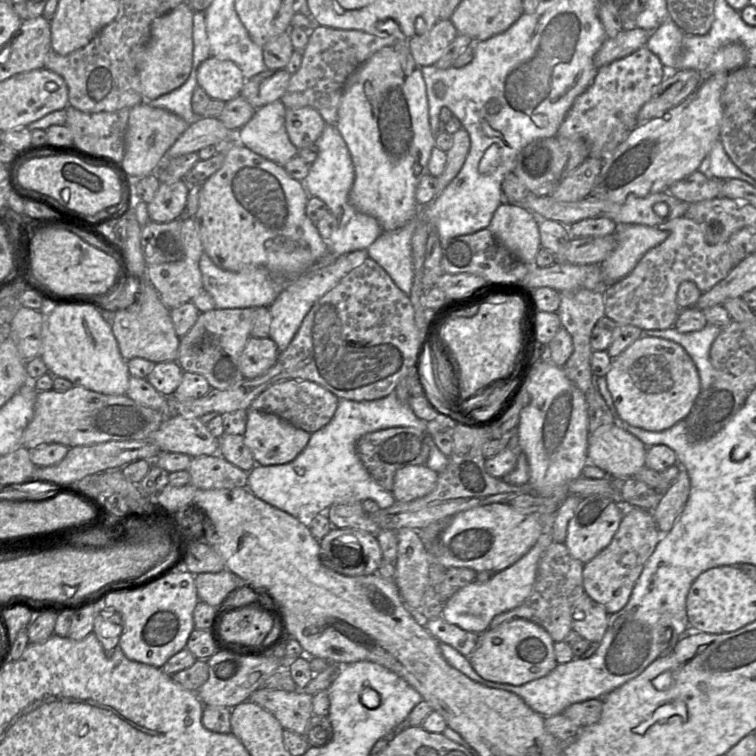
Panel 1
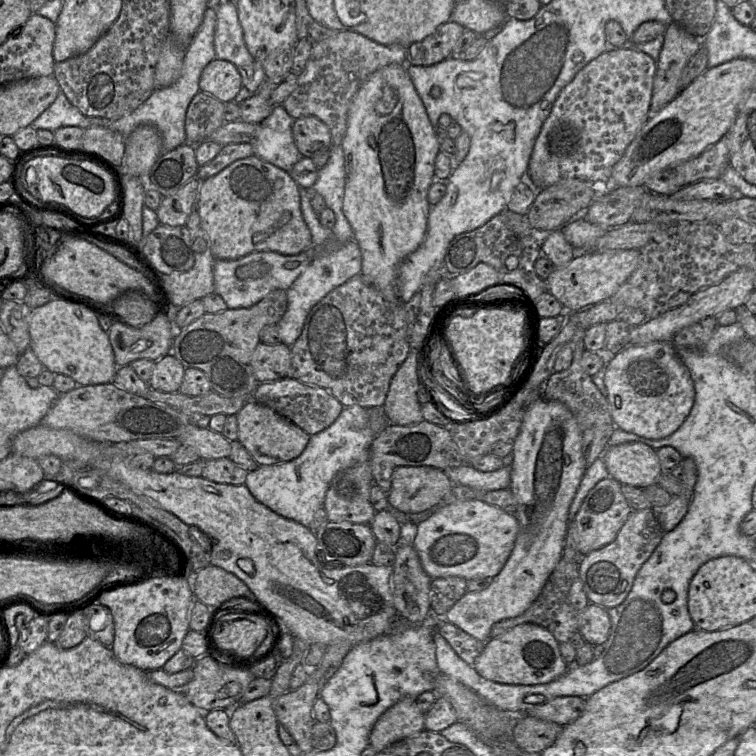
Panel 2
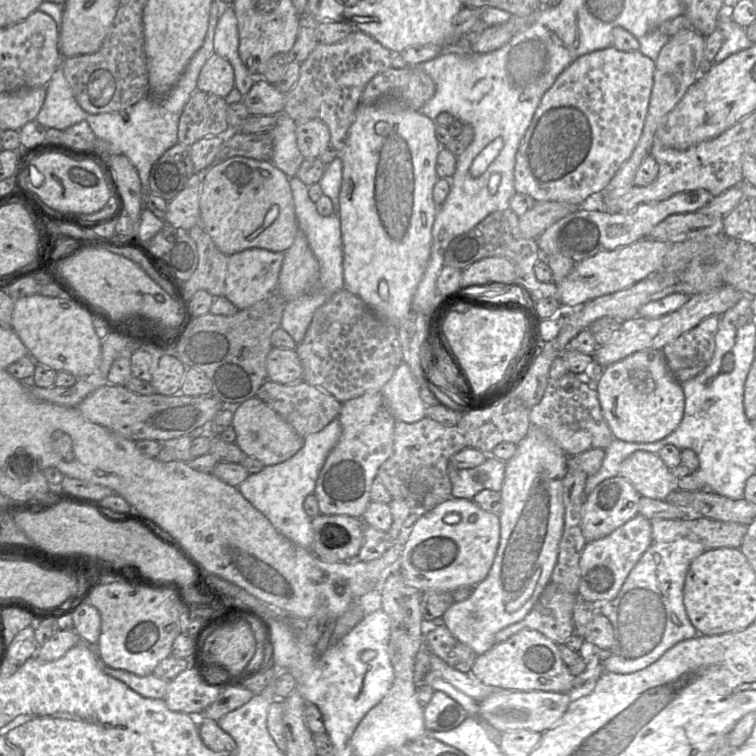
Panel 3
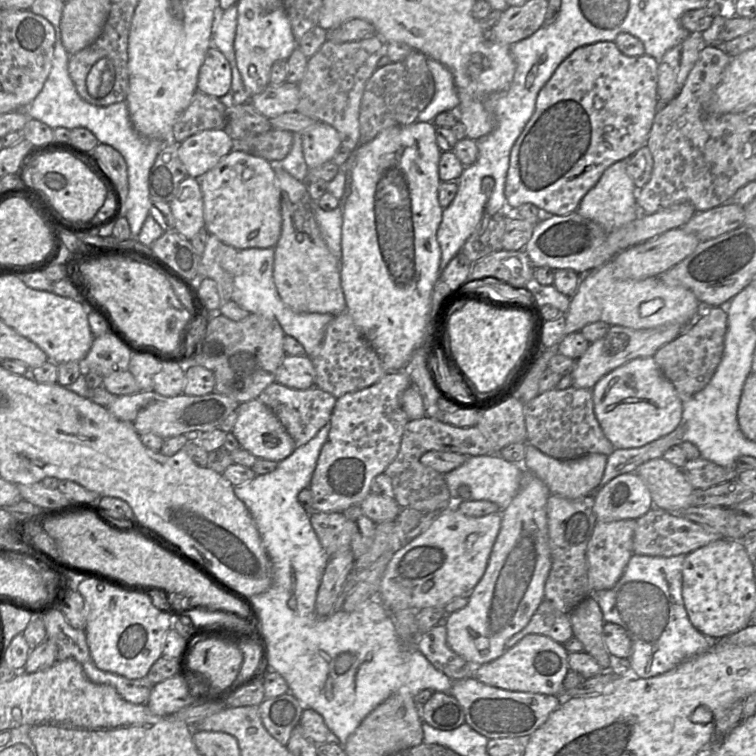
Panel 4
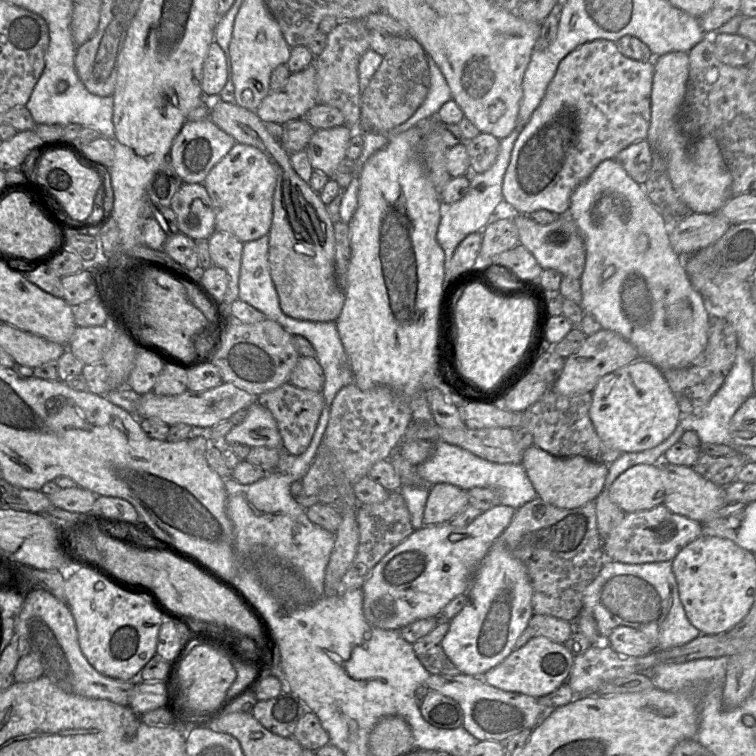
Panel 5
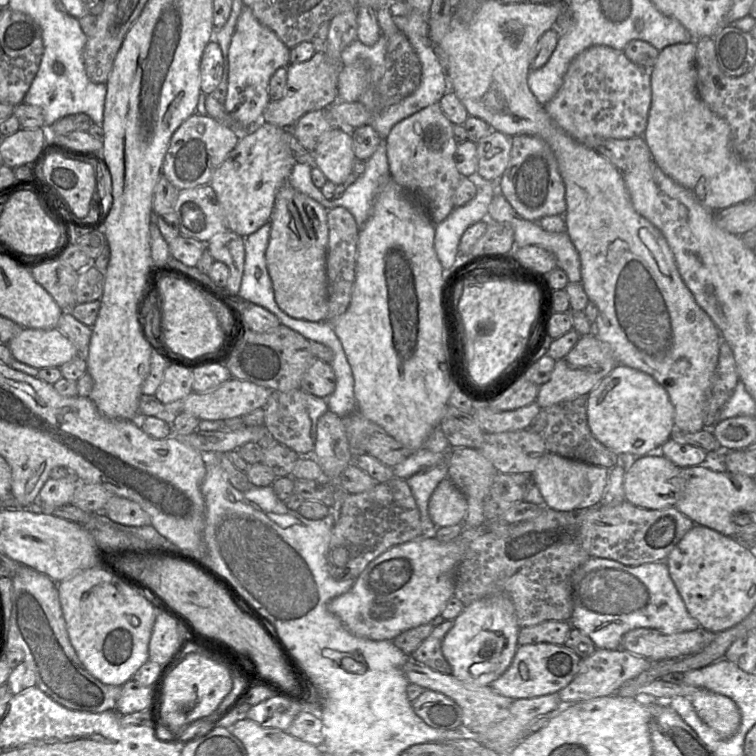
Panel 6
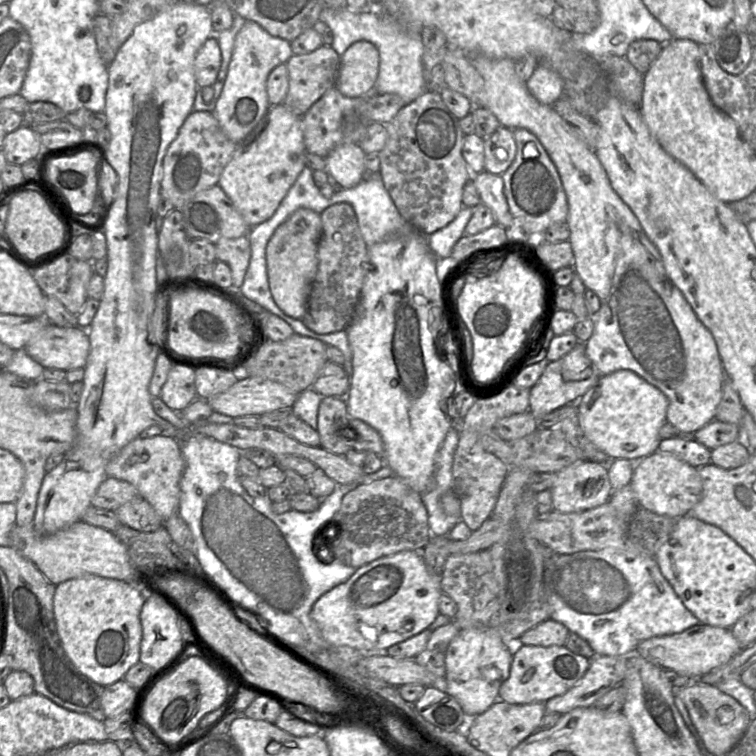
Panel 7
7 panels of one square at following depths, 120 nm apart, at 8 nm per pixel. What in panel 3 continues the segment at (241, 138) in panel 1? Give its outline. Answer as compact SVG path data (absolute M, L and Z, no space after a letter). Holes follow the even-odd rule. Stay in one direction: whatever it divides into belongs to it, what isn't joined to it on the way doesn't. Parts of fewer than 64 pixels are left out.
M285 112L278 114L276 126L268 133L272 138L273 154L271 162L289 179L296 177L305 160L296 139L297 123Z

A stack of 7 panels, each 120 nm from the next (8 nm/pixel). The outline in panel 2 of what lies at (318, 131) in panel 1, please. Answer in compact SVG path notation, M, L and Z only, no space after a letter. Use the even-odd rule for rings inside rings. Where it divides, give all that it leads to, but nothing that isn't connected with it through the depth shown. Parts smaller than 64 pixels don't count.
M315 116L295 119L292 134L302 157L312 158L315 153L330 148L332 145L328 126Z

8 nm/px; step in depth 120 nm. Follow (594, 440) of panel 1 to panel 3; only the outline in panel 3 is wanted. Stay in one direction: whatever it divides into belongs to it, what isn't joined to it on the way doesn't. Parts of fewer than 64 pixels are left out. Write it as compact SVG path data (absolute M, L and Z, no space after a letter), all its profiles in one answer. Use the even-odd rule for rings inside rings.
M642 450L632 453L621 463L619 476L627 479L641 496L655 500L663 501L669 493L678 489L672 470L656 453Z

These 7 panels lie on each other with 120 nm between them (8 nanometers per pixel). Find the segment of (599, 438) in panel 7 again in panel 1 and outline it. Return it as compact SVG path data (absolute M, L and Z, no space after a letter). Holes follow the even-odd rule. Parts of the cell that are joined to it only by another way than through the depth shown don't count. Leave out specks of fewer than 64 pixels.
M643 336L612 359L606 374L608 390L623 422L647 431L659 432L684 420L701 392L697 367L679 344Z

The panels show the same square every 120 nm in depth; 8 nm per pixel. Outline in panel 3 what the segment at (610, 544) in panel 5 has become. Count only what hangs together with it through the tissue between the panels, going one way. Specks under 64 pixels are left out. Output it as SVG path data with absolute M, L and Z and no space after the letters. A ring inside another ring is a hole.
M703 517L650 521L653 543L687 539L704 545L706 549L739 548L748 530L748 525Z

